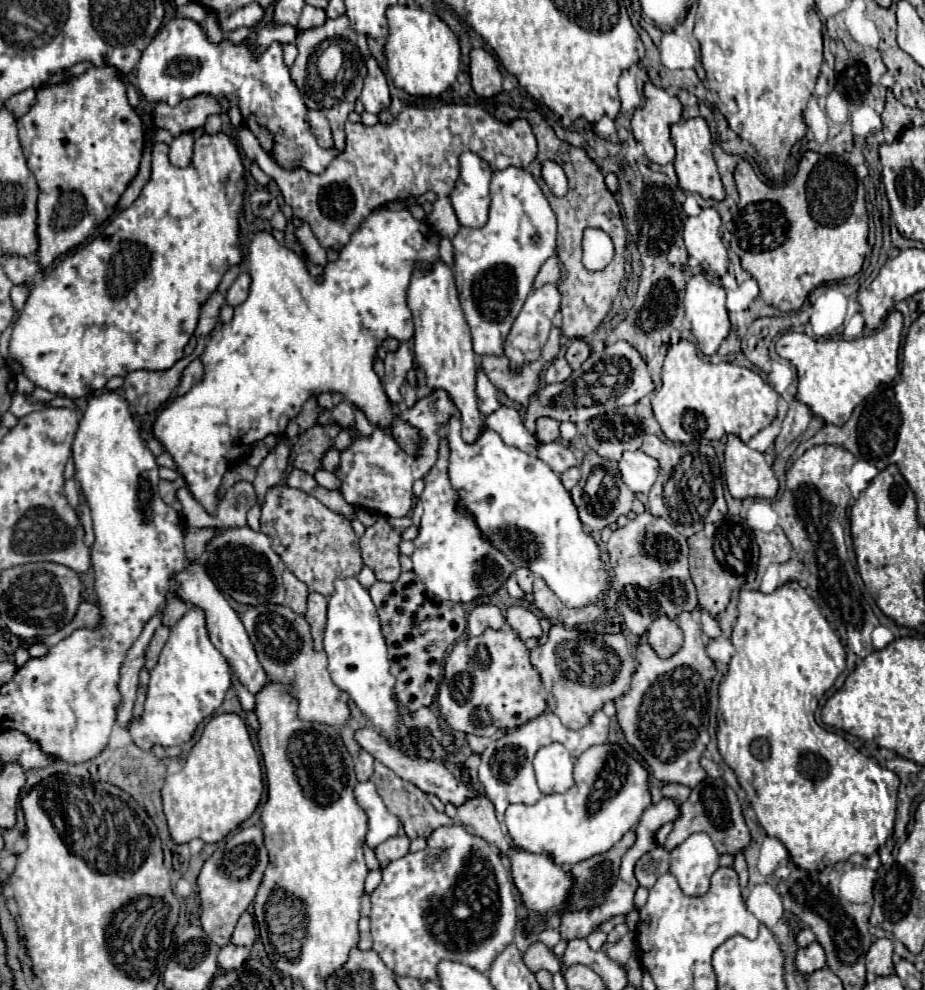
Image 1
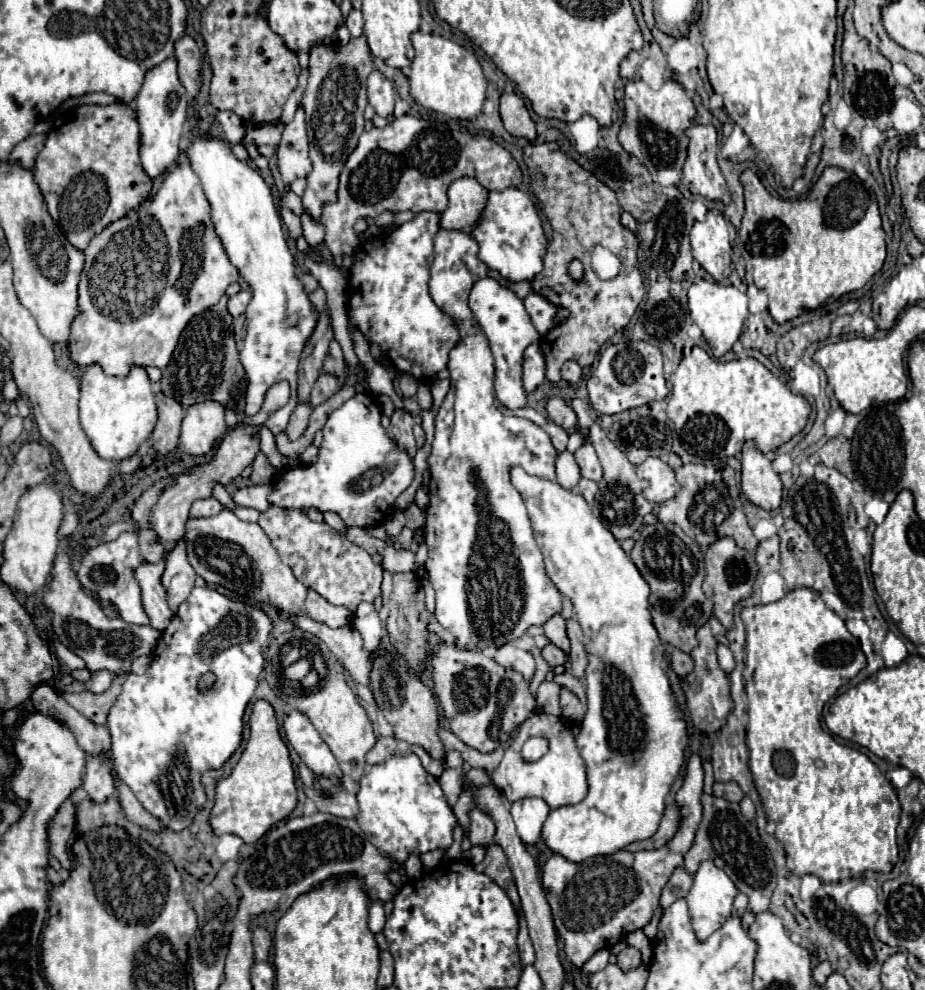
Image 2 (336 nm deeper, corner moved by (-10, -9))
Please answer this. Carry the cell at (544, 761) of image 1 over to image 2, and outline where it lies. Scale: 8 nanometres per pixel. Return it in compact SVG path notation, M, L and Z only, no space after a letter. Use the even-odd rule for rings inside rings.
M544 712L528 718L518 728L516 736L510 740L510 746L504 752L500 766L492 772L492 784L496 784L510 802L516 802L518 798L538 796L538 798L546 800L546 804L552 810L566 806L566 804L578 804L580 800L584 800L584 796L588 792L586 768L584 768L584 760L576 748L576 742L574 742L574 736L572 736L568 724L564 724L560 718L544 714ZM530 736L544 736L544 738L548 738L550 746L548 746L548 752L538 762L526 764L520 760L520 746Z

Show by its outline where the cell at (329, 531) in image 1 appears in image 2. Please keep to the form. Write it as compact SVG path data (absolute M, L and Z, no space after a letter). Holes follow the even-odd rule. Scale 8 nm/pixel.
M270 506L260 514L258 524L270 538L280 560L292 568L294 576L306 588L316 590L330 604L346 606L350 612L354 612L360 602L372 602L376 596L380 596L382 566L376 564L364 548L350 542L326 522L312 522L300 510Z

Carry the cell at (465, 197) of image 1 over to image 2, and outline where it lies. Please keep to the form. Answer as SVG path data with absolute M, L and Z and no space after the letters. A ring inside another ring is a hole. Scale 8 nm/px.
M460 178L448 190L448 210L442 212L440 226L470 234L486 208L488 190L476 178Z

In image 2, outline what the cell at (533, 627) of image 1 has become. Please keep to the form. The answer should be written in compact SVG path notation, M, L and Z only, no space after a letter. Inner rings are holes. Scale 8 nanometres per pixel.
M548 644L548 646L542 648L542 658L544 658L550 666L560 666L560 664L566 662L564 652L562 652L558 646L554 646L554 644Z

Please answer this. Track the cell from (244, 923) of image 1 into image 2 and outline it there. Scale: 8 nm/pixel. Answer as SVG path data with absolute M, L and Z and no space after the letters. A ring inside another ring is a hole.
M254 928L252 932L252 944L254 944L254 960L256 962L262 962L262 960L268 960L268 954L270 954L270 932L266 928Z

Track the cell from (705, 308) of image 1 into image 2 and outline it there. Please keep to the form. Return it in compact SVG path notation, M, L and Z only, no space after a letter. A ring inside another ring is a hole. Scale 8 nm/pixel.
M696 280L688 290L688 300L690 300L692 320L700 326L712 354L716 358L722 358L734 346L734 342L738 340L738 336L742 332L744 320L748 316L748 298L746 298L746 294L736 290L732 284L724 286L724 284L718 284L718 282Z

